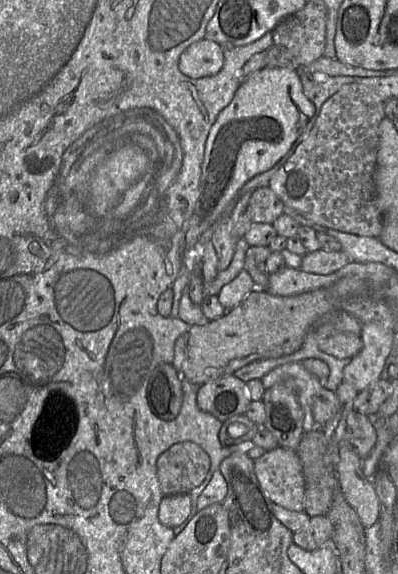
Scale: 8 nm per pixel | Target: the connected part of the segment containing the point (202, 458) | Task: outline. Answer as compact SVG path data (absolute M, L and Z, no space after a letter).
M191 441L178 442L157 459L157 477L164 496L190 493L210 469L208 454Z

